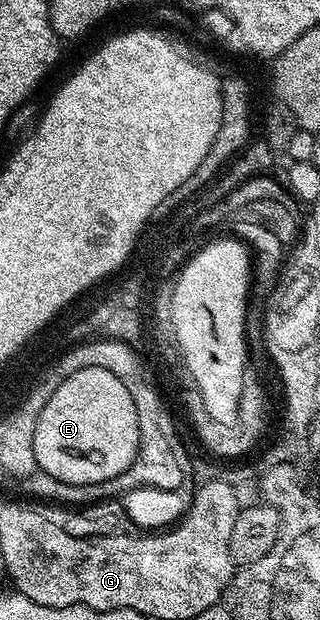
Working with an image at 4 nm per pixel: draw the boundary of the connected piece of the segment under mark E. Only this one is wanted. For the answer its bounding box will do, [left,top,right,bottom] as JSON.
[34,367,138,484]

